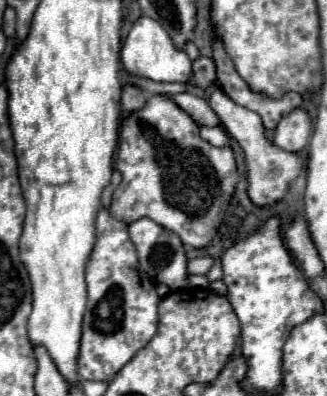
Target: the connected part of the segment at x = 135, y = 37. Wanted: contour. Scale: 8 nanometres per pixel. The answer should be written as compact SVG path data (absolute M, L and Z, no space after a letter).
M142 16L132 24L120 54L122 54L122 66L130 74L144 76L154 82L190 82L190 68L192 68L190 58L186 56L184 50L174 48L166 30L150 16Z

